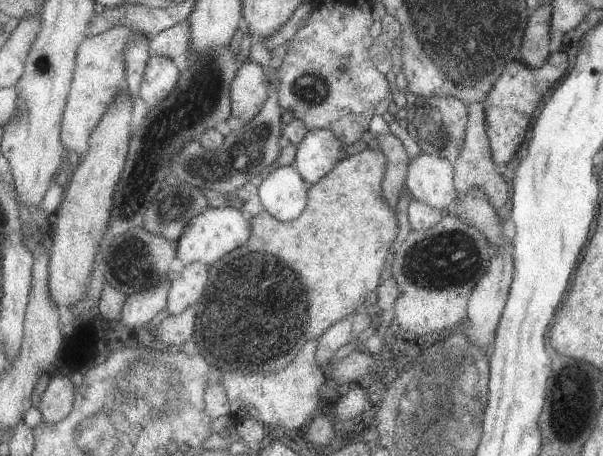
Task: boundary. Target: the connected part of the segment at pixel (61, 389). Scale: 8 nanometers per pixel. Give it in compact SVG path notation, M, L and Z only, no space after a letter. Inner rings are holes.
M65 376L49 378L49 384L43 390L43 396L37 404L43 422L55 424L71 412L75 400L75 384L77 384L75 378L65 378Z

